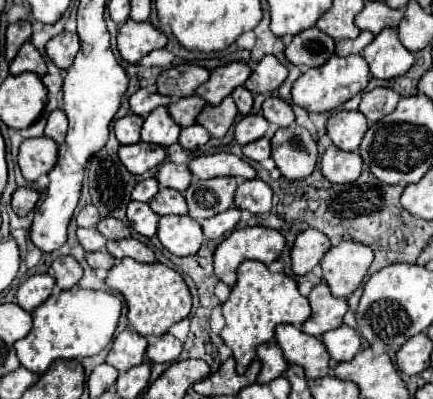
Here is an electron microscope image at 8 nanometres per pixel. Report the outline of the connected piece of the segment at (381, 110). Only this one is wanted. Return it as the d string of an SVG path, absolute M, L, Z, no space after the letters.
M375 88L375 90L363 94L359 110L365 114L365 118L369 122L377 122L385 114L391 114L391 110L397 106L399 98L401 96L391 88Z

